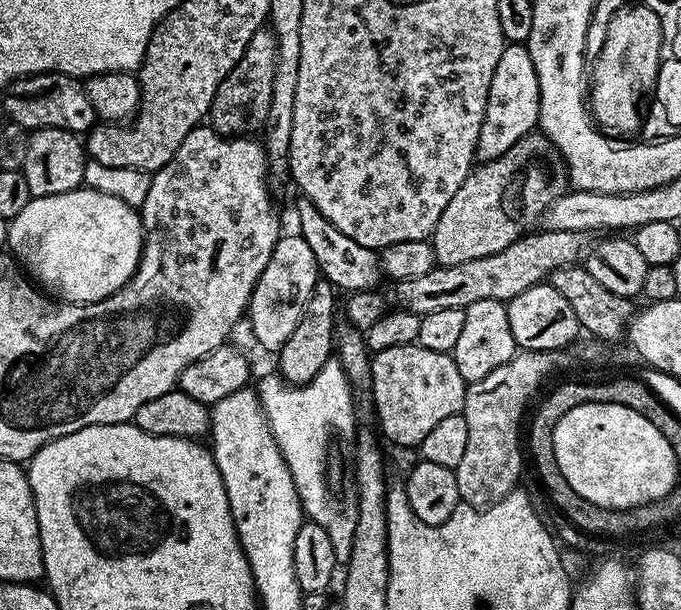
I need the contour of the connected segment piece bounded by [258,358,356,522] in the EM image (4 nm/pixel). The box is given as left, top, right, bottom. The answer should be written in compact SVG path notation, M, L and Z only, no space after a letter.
M330 358L318 370L318 374L314 374L312 381L305 384L289 384L281 375L273 374L273 376L261 378L258 391L260 404L264 408L264 416L268 420L272 437L276 439L278 450L300 495L300 505L313 521L323 521L325 519L323 516L328 512L328 480L324 477L324 459L328 456L328 439L332 436L332 428L348 428L356 420L356 412L352 409L352 396L354 397L352 383L346 378L340 361Z

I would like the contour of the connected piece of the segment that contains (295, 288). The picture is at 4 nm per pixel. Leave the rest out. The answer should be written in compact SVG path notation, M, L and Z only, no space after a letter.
M298 234L281 235L280 241L270 254L270 262L266 262L266 270L258 278L252 291L252 299L248 302L246 320L252 323L252 336L272 354L279 353L280 347L294 334L294 326L298 326L304 317L304 307L311 298L318 279L318 269L310 246Z

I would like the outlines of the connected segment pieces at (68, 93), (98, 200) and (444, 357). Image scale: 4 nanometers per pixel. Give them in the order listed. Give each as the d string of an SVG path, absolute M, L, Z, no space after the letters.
M39 72L33 76L21 76L8 86L3 100L7 119L26 130L57 128L86 134L98 120L94 106L90 106L90 98L86 98L83 83L77 77L61 72Z
M81 186L66 194L37 196L20 216L8 221L11 255L41 289L70 304L93 304L113 296L136 273L140 252L144 249L144 221L140 219L139 211L123 195L111 196L88 187Z
M419 342L399 344L398 347L379 349L372 356L372 386L371 395L374 394L374 404L380 422L379 431L396 444L412 444L418 446L442 418L463 413L464 393L466 382L462 374L458 374L456 360L447 352L426 350Z

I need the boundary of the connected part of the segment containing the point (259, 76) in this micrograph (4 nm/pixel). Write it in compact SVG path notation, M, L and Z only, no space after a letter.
M267 27L259 28L246 42L242 58L222 78L218 90L212 99L210 109L210 127L221 136L248 136L263 129L266 114L270 110L270 94L274 88L274 70L276 69L276 36Z

